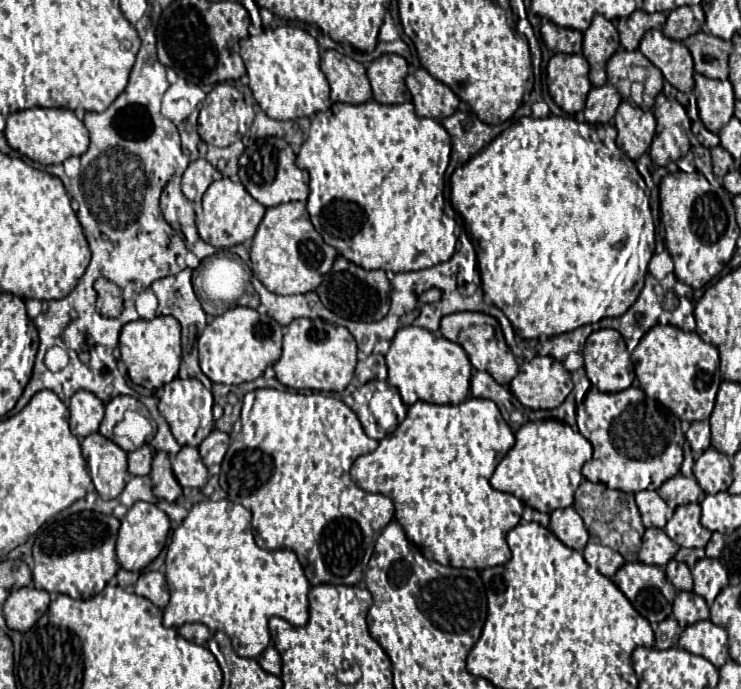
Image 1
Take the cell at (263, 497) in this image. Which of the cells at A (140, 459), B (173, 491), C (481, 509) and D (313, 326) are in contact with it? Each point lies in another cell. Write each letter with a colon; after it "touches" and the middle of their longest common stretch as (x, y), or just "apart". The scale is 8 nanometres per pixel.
A: apart
B: apart
C: touches (370, 491)
D: touches (312, 390)

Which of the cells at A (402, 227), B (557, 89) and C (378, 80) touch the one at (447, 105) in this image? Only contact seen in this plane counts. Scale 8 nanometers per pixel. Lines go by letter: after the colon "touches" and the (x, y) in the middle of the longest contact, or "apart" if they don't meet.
A: touches (423, 116)
B: apart
C: touches (407, 87)

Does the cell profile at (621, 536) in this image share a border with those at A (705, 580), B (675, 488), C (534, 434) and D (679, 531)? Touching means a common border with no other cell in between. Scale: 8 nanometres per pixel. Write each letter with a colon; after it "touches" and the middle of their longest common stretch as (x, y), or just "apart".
A: apart
B: apart
C: touches (573, 497)
D: apart

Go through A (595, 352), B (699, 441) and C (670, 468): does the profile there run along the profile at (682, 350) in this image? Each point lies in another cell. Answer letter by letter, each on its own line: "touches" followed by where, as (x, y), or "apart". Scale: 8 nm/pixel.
A: touches (633, 368)
B: touches (698, 420)
C: touches (641, 389)

